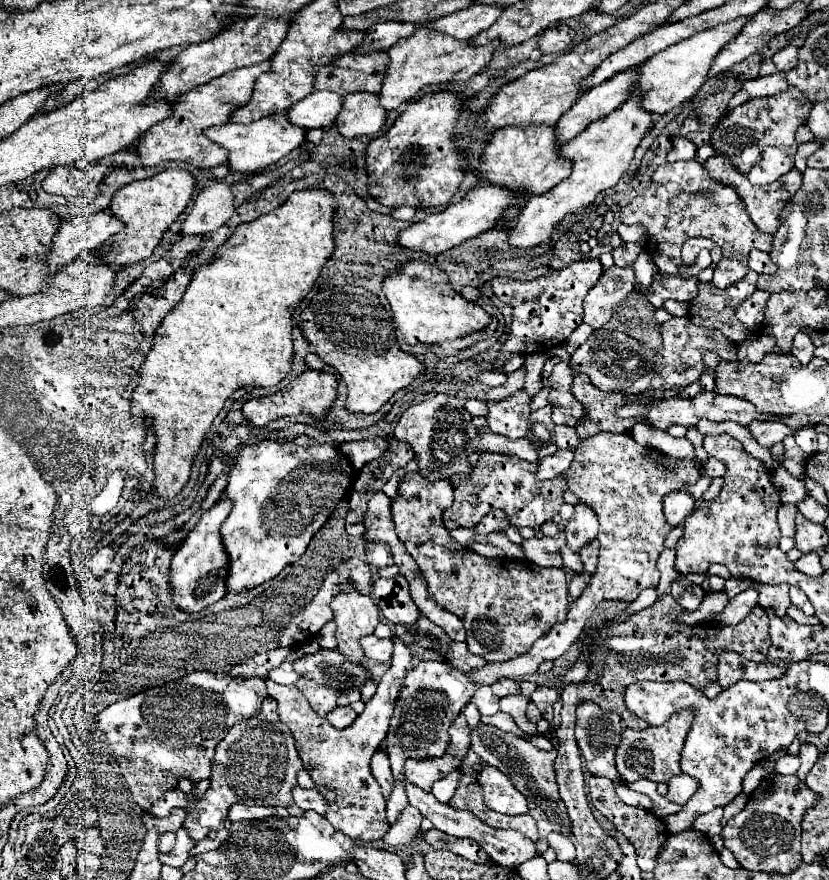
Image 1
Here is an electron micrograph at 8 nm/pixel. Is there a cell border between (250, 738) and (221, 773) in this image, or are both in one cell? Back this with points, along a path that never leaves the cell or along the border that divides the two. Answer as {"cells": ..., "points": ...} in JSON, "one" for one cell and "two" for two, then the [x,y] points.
{"cells":"one","points":[[237,759]]}

